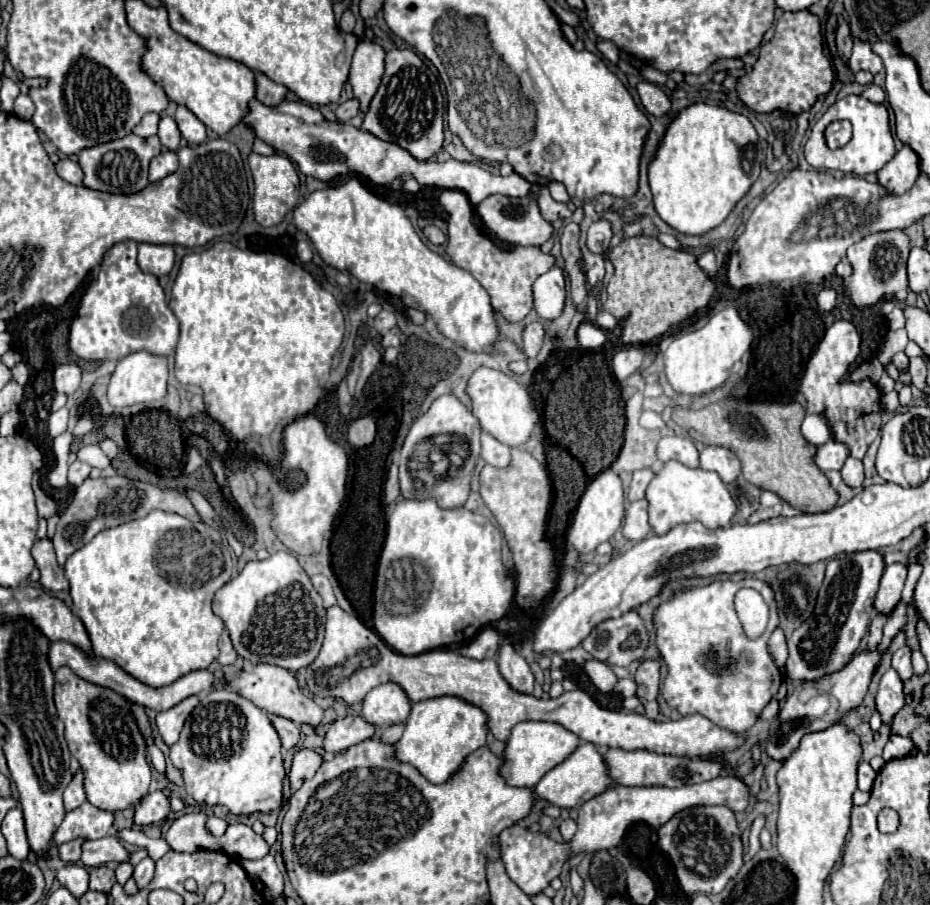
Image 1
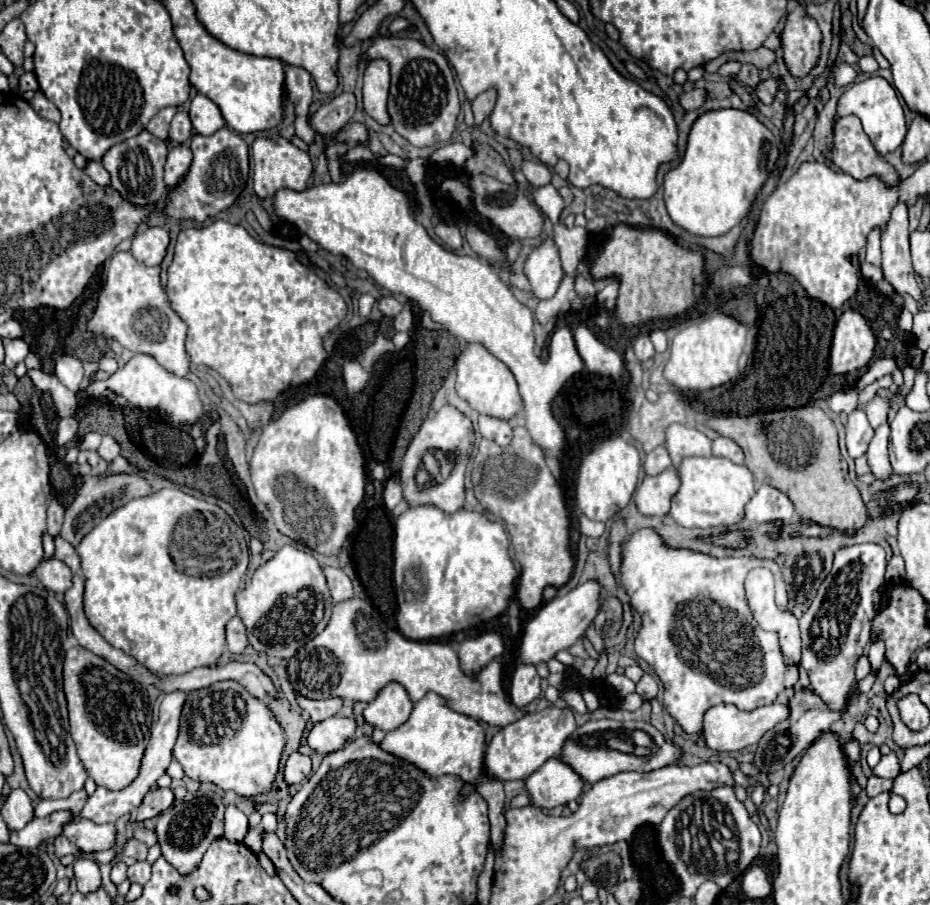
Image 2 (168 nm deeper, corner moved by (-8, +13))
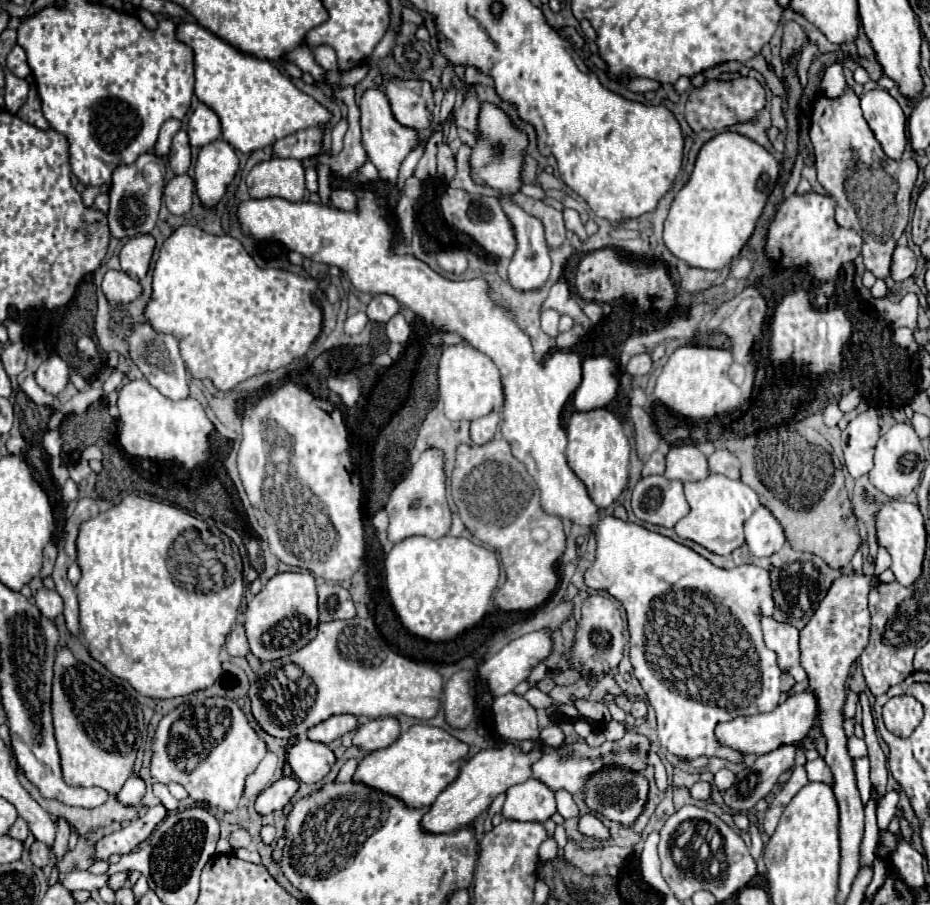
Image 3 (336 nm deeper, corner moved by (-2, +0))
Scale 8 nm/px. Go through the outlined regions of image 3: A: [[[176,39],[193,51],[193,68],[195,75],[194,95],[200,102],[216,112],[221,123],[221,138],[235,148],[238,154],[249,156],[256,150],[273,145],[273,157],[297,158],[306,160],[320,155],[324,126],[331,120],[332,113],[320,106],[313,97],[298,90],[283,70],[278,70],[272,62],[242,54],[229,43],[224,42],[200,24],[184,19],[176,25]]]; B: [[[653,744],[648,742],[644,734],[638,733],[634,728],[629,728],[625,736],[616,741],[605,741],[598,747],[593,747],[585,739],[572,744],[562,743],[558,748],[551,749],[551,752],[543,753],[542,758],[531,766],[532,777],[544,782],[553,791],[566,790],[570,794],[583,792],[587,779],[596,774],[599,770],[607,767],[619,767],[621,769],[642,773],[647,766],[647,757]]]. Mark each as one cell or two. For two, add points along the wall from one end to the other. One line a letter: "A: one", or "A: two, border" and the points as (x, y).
A: two, border (323, 127), (312, 125), (298, 129), (278, 139), (273, 145)
B: one

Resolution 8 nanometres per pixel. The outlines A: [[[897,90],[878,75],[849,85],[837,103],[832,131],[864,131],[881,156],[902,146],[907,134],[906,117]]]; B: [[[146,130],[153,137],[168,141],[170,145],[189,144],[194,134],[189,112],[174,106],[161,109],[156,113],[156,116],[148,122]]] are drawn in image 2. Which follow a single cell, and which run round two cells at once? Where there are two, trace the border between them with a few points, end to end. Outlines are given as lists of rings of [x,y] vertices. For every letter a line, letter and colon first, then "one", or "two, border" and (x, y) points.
A: two, border (834, 120), (845, 114), (853, 113), (860, 120), (864, 130)
B: two, border (178, 109), (171, 118), (168, 140)

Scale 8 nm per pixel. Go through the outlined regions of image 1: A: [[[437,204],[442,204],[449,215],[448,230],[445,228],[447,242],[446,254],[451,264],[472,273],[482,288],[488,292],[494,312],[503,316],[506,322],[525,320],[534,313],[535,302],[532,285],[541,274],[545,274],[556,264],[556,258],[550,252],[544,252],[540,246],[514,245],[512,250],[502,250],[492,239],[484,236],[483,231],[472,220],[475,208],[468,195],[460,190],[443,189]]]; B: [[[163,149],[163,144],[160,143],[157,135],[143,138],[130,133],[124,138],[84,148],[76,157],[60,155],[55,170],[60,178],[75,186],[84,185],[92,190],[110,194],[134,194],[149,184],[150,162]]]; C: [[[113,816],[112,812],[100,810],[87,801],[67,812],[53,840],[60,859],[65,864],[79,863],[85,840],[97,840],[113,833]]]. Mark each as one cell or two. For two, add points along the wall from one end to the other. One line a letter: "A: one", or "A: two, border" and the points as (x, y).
A: one
B: two, border (75, 157), (82, 173), (83, 184)
C: two, border (85, 839), (80, 836), (75, 837), (64, 841), (59, 847)

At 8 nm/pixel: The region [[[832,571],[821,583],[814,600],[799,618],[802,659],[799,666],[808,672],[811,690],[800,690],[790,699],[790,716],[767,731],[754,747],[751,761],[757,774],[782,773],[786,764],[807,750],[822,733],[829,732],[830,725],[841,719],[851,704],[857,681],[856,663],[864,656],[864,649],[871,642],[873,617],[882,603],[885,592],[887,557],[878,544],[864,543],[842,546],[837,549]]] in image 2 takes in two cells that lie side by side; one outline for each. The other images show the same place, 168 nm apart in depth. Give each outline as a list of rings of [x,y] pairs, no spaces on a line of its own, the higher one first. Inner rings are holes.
[[[864,543],[837,549],[832,571],[821,583],[814,600],[799,618],[802,659],[799,666],[808,672],[811,690],[831,712],[844,712],[851,704],[857,681],[856,663],[871,642],[873,617],[885,592],[887,557],[878,544]]]
[[[800,690],[790,699],[790,716],[784,721],[776,725],[775,729],[767,731],[762,736],[762,739],[754,747],[754,758],[751,761],[757,769],[757,774],[771,775],[778,771],[782,773],[786,764],[792,762],[797,755],[802,754],[802,751],[807,750],[816,738],[819,738],[822,733],[829,732],[830,725],[841,719],[844,712],[831,712],[826,707],[826,704],[817,697],[813,690]]]

